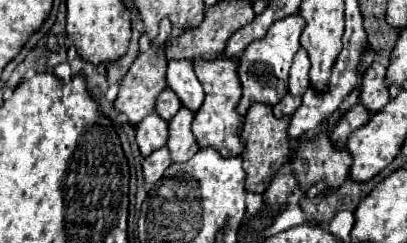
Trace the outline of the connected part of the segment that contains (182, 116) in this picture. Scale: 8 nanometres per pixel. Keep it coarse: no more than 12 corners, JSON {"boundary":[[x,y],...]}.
{"boundary":[[181,107],[169,121],[167,149],[173,163],[189,161],[193,111]]}

